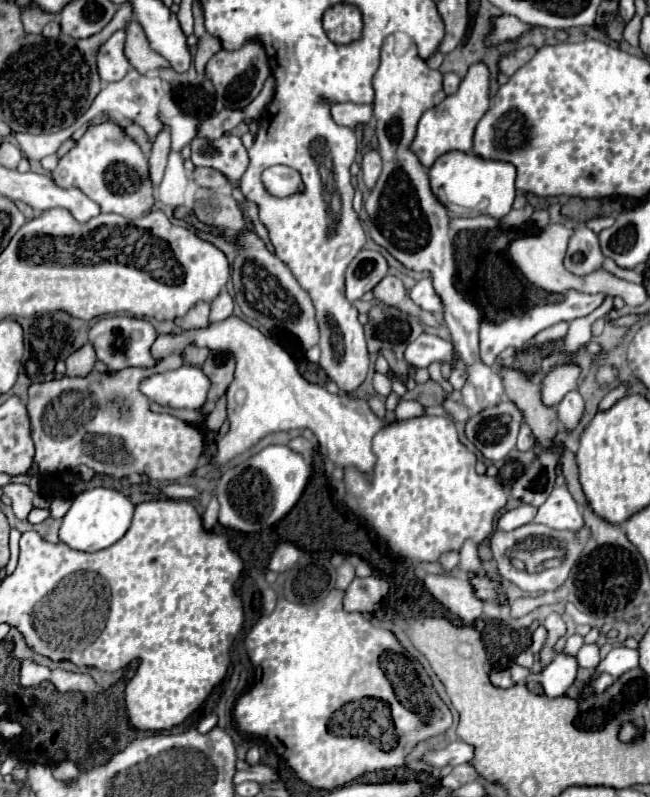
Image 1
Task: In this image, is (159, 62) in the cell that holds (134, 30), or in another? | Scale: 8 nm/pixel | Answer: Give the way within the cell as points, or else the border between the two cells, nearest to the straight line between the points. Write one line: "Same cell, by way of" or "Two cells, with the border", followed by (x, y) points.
Same cell, by way of (154, 61)

